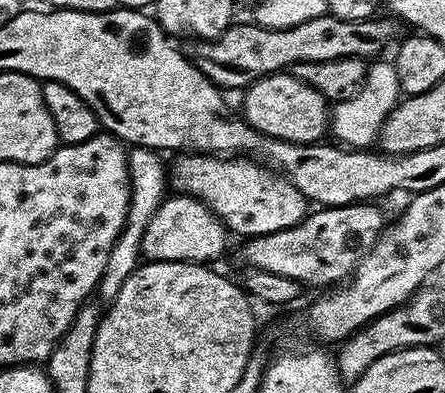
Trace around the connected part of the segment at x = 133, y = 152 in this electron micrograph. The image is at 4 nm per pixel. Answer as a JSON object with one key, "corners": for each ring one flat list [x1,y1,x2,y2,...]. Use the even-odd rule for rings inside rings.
{"corners":[[133,147,128,154,128,173,131,176,131,204,128,207,127,222,124,224,122,234,119,235,118,242,110,252,109,261,106,262,106,269,97,284,97,297,101,297,103,303,109,304,118,296,118,291,126,278,133,270,139,267,142,253,140,251,142,236,145,234,146,226,158,208,162,200,165,199,167,183,167,171,159,156,153,149]]}

